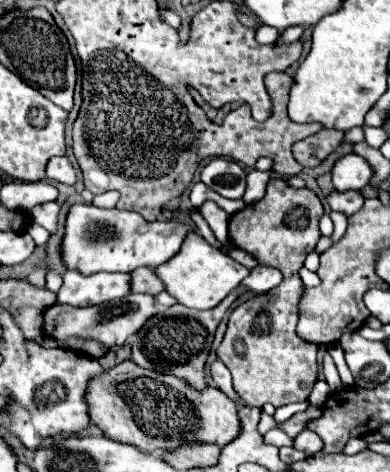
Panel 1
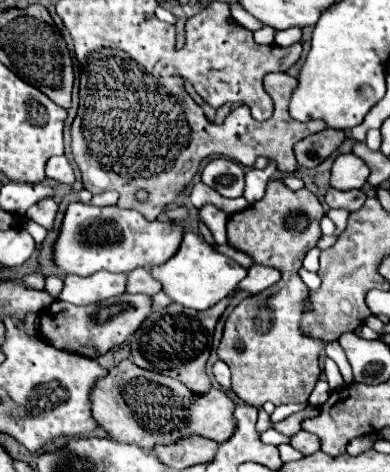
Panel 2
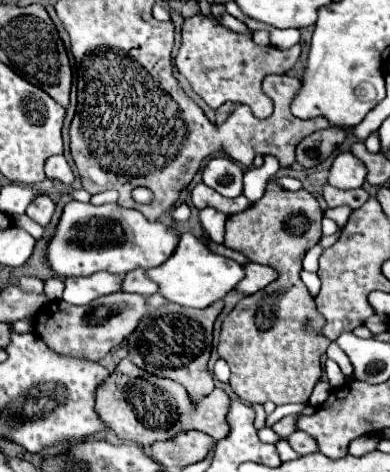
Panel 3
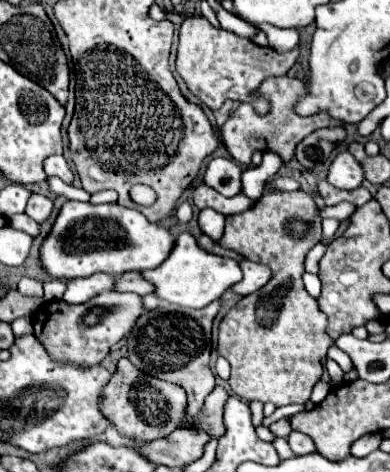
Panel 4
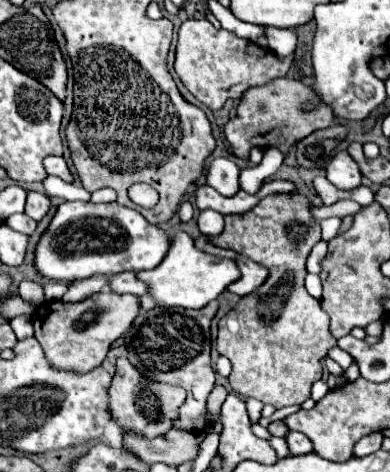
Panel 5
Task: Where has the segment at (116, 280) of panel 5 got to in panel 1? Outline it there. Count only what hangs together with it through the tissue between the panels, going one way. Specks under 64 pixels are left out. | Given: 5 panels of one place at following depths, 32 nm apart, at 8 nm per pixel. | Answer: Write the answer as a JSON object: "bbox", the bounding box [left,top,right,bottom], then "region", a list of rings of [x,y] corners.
{"bbox":[130,268,164,296],"region":[[[136,268],[134,272],[130,272],[130,292],[156,296],[162,290],[164,290],[164,284],[160,284],[160,280],[154,276],[150,268]]]}

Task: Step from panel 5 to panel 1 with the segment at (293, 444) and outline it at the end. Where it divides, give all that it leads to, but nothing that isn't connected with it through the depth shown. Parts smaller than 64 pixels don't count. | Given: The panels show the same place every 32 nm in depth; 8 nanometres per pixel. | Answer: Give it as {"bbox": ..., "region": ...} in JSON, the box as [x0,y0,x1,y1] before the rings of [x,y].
{"bbox":[294,430,322,454],"region":[[[302,430],[296,438],[294,438],[294,448],[296,450],[302,450],[306,454],[316,454],[322,450],[322,440],[314,434],[314,432],[308,432],[308,430]]]}

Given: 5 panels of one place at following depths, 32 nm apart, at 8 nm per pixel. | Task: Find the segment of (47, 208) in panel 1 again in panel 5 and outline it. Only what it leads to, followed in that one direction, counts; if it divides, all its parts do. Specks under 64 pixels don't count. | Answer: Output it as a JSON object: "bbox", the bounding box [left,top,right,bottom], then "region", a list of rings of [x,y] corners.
{"bbox":[26,192,50,222],"region":[[[28,192],[28,200],[26,200],[26,214],[30,218],[34,218],[36,222],[48,212],[50,208],[50,198],[46,194],[40,194],[40,192]]]}

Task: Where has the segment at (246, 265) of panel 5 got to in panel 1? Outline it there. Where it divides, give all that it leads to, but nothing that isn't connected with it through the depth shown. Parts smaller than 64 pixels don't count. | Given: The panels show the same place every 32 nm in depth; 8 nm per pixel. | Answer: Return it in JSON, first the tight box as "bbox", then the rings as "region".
{"bbox":[242,264,282,294],"region":[[[258,264],[258,266],[252,268],[250,274],[242,280],[242,286],[248,288],[250,292],[254,292],[254,294],[262,294],[262,292],[268,292],[270,288],[274,288],[274,284],[280,284],[280,280],[282,280],[280,270]]]}

